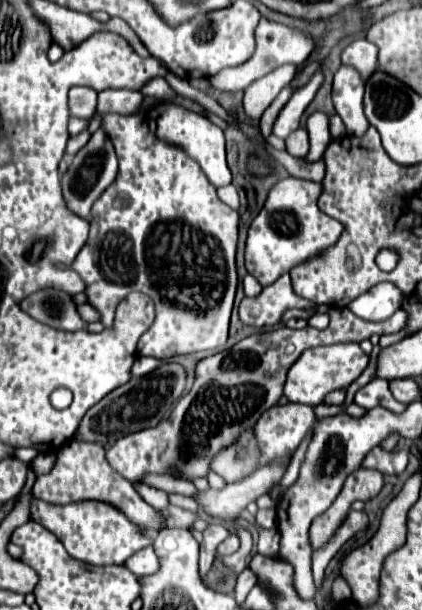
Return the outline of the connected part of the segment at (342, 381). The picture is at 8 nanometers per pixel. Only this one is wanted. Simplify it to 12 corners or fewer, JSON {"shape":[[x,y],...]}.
{"shape":[[359,344],[319,346],[289,368],[289,402],[317,406],[367,368]]}

